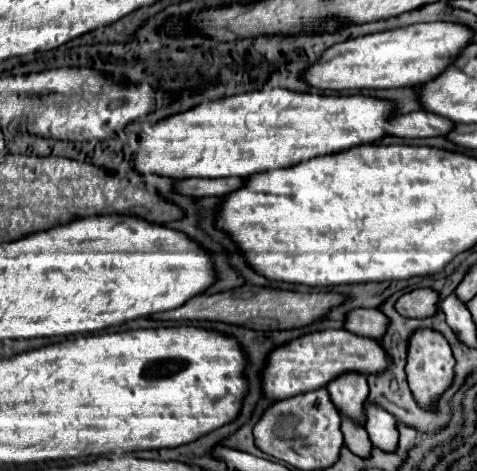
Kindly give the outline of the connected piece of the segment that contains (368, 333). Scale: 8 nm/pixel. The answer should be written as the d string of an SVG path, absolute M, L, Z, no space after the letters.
M354 308L346 314L344 328L358 336L378 340L382 330L386 330L386 316L376 308Z

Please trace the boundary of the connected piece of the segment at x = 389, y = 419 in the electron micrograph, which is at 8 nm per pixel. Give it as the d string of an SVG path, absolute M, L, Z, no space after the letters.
M364 402L364 414L366 414L366 422L364 428L370 436L370 442L386 452L396 450L398 444L398 430L396 430L396 420L392 414L388 414L384 408L372 404L372 402Z

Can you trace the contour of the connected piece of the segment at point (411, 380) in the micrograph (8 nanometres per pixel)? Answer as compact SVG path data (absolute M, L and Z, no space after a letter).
M418 328L410 334L408 340L408 362L406 362L406 378L408 378L408 386L414 394L414 398L418 398L418 404L422 406L430 406L434 402L434 398L438 394L442 394L454 378L454 356L450 350L450 344L446 342L446 338L430 328Z

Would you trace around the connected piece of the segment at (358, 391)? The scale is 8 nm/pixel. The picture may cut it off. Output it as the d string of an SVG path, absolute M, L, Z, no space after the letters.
M346 372L326 386L334 406L356 422L364 422L362 402L368 398L368 382L360 372Z

